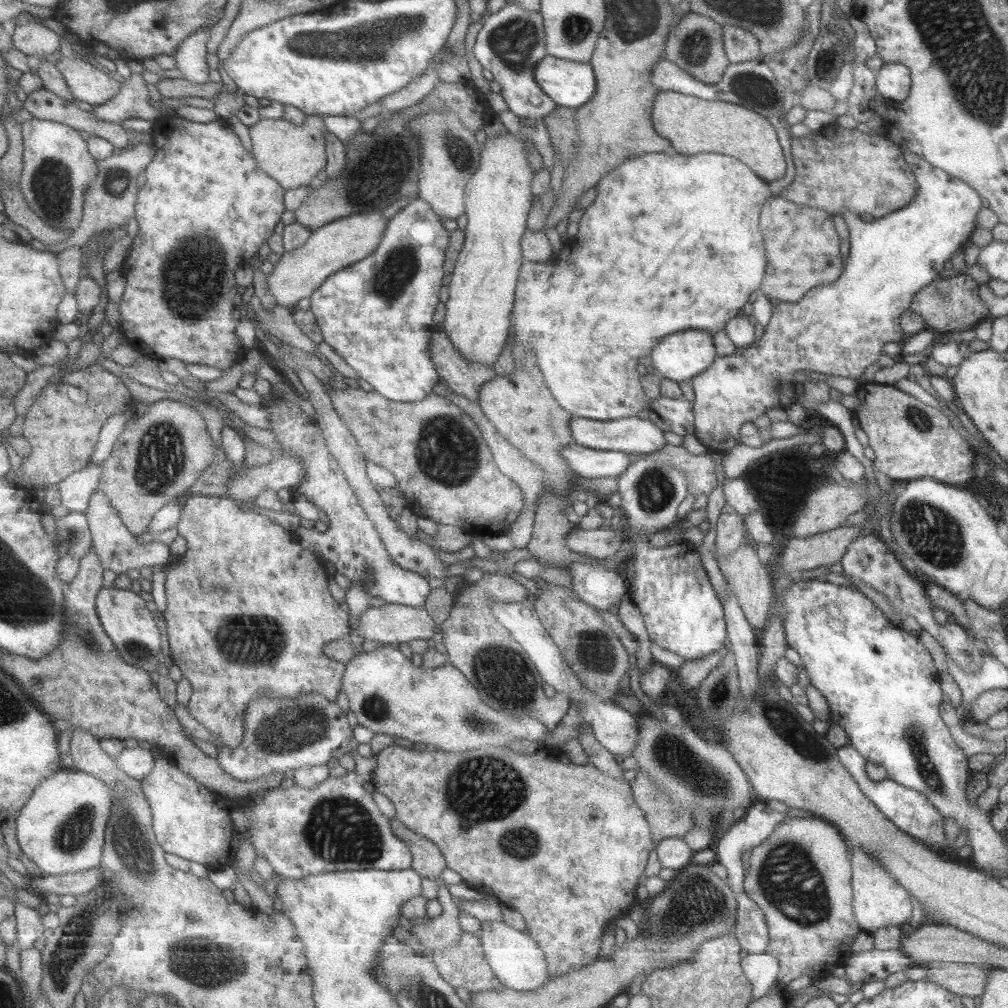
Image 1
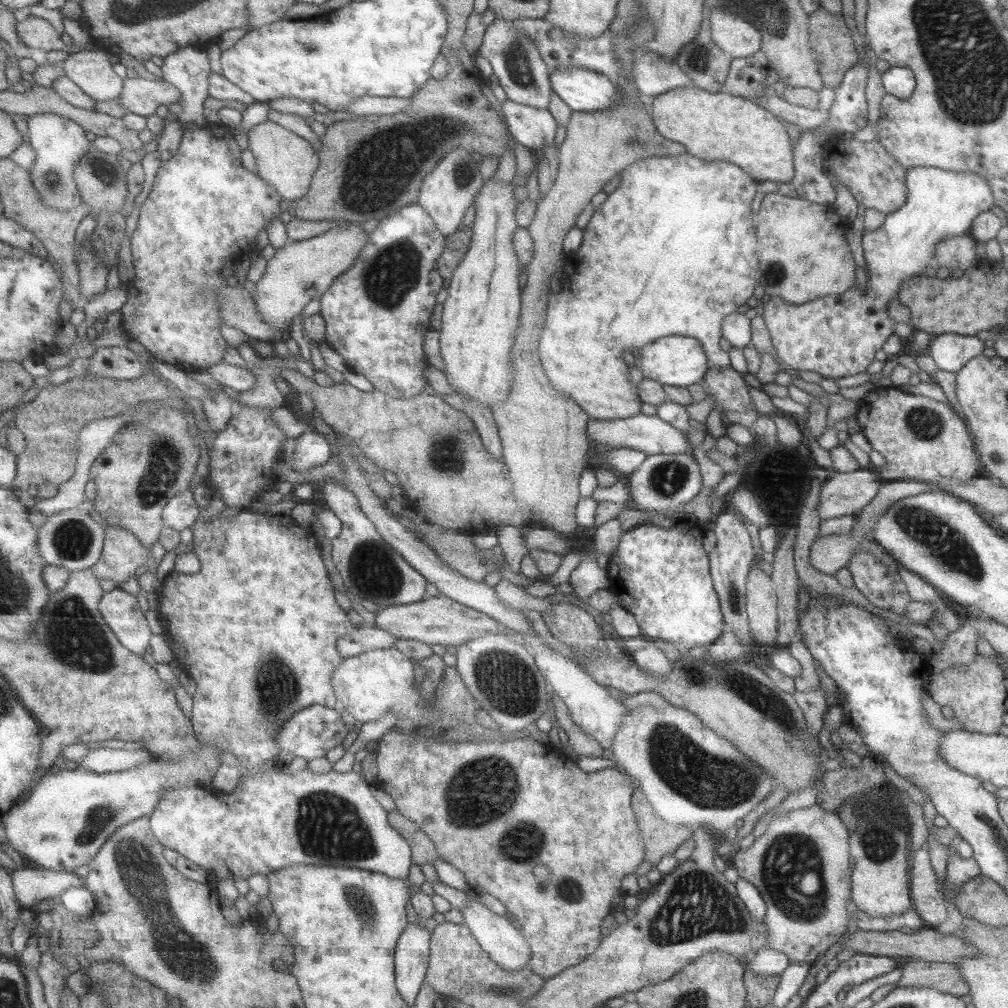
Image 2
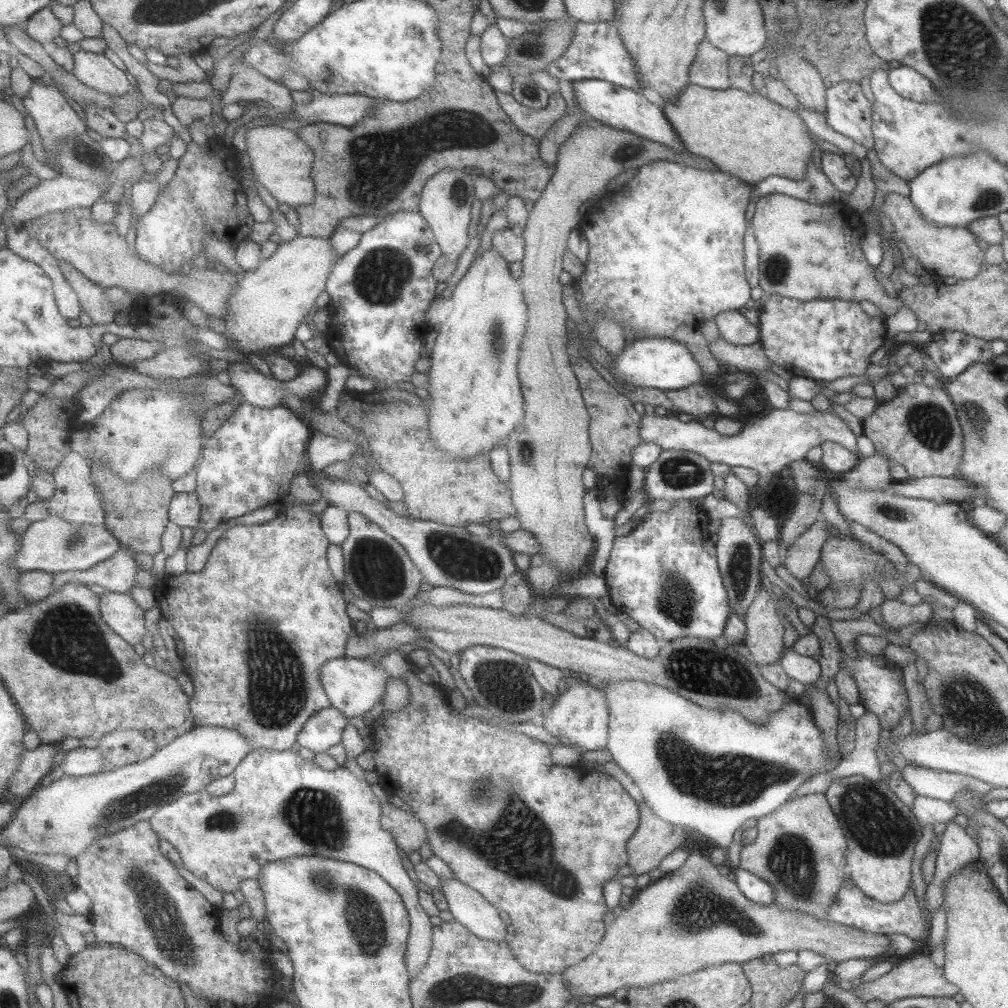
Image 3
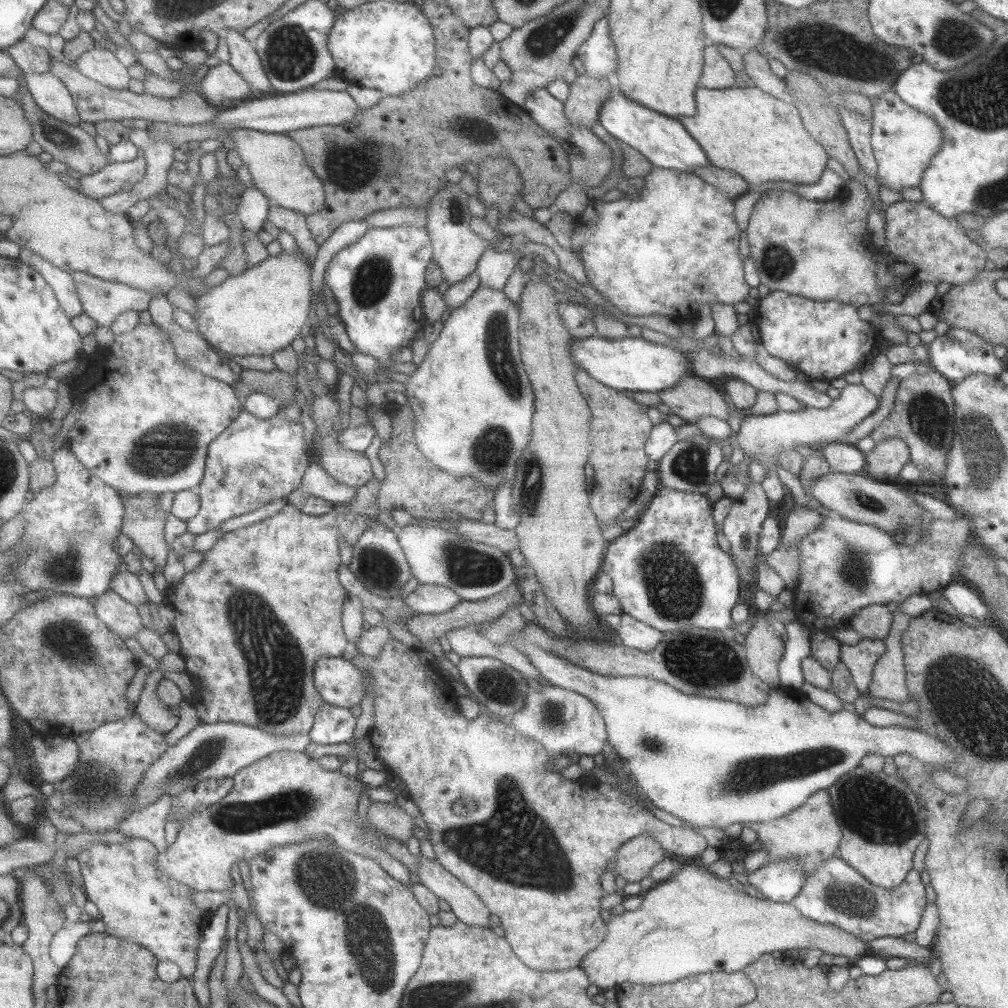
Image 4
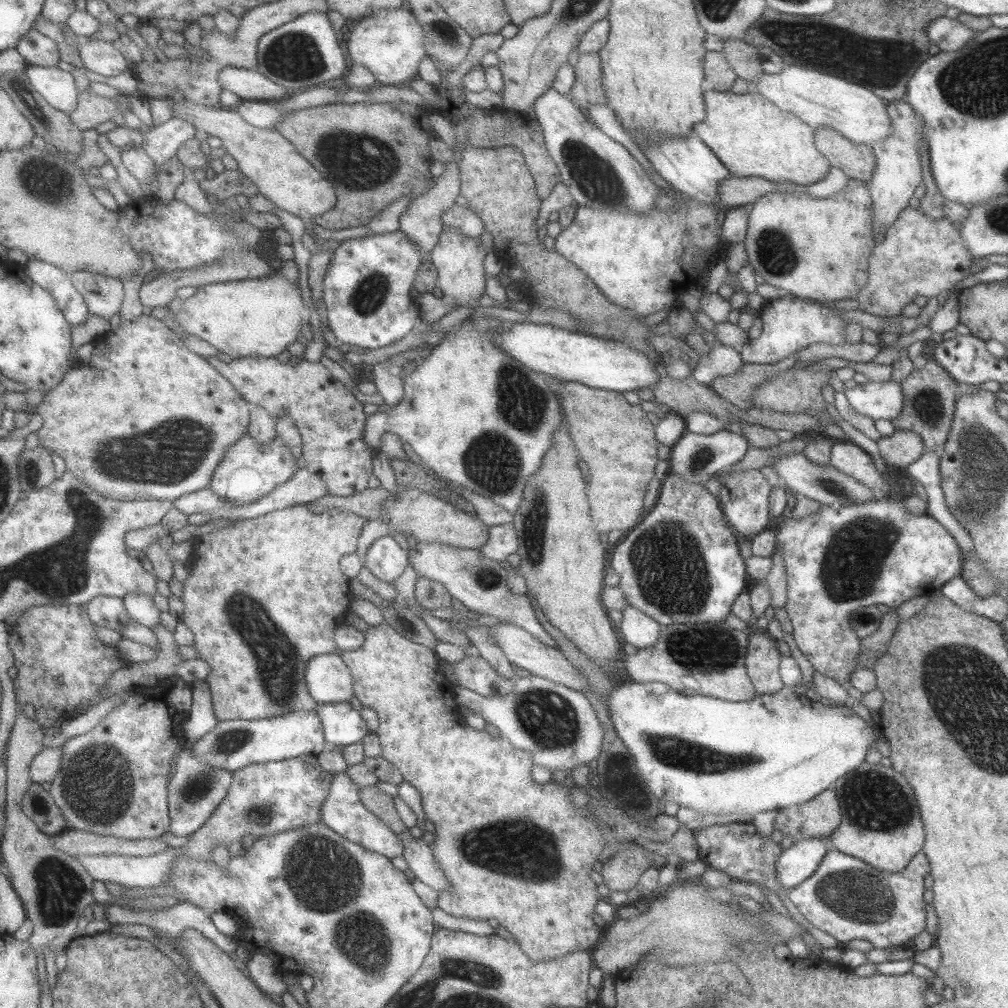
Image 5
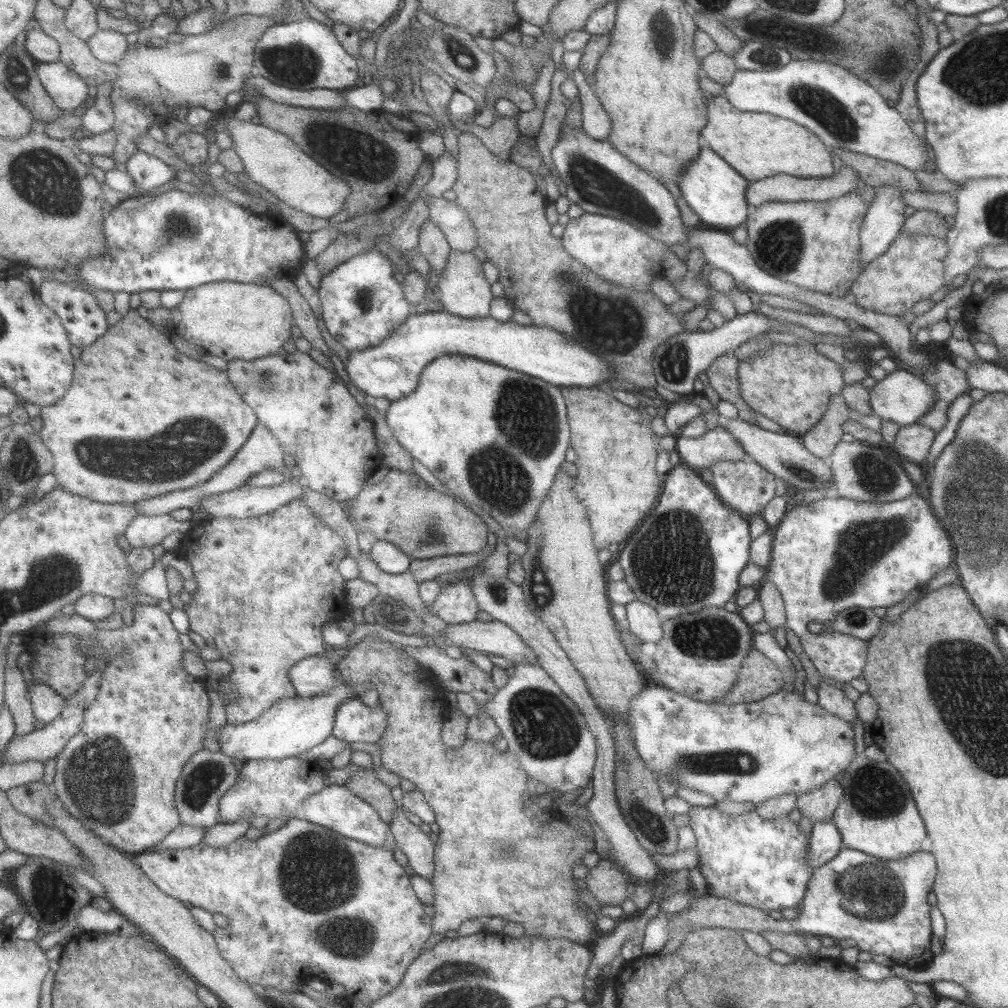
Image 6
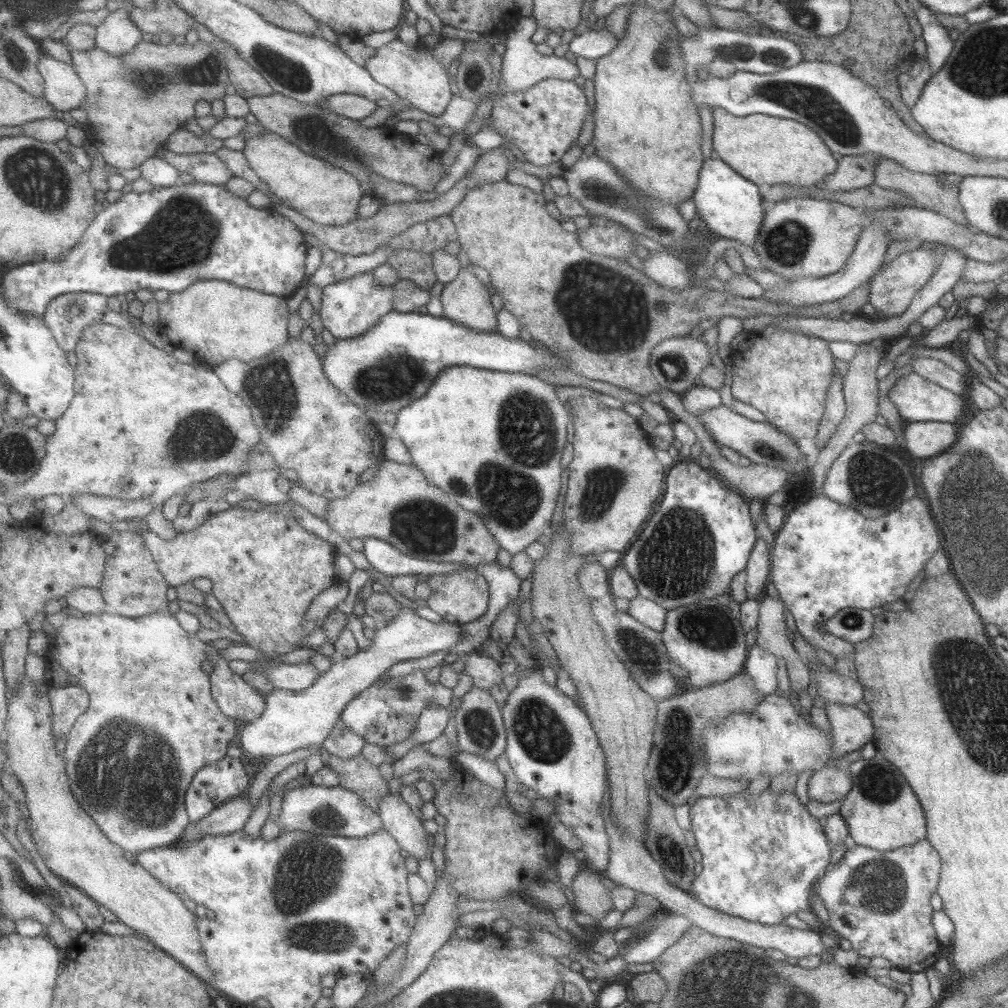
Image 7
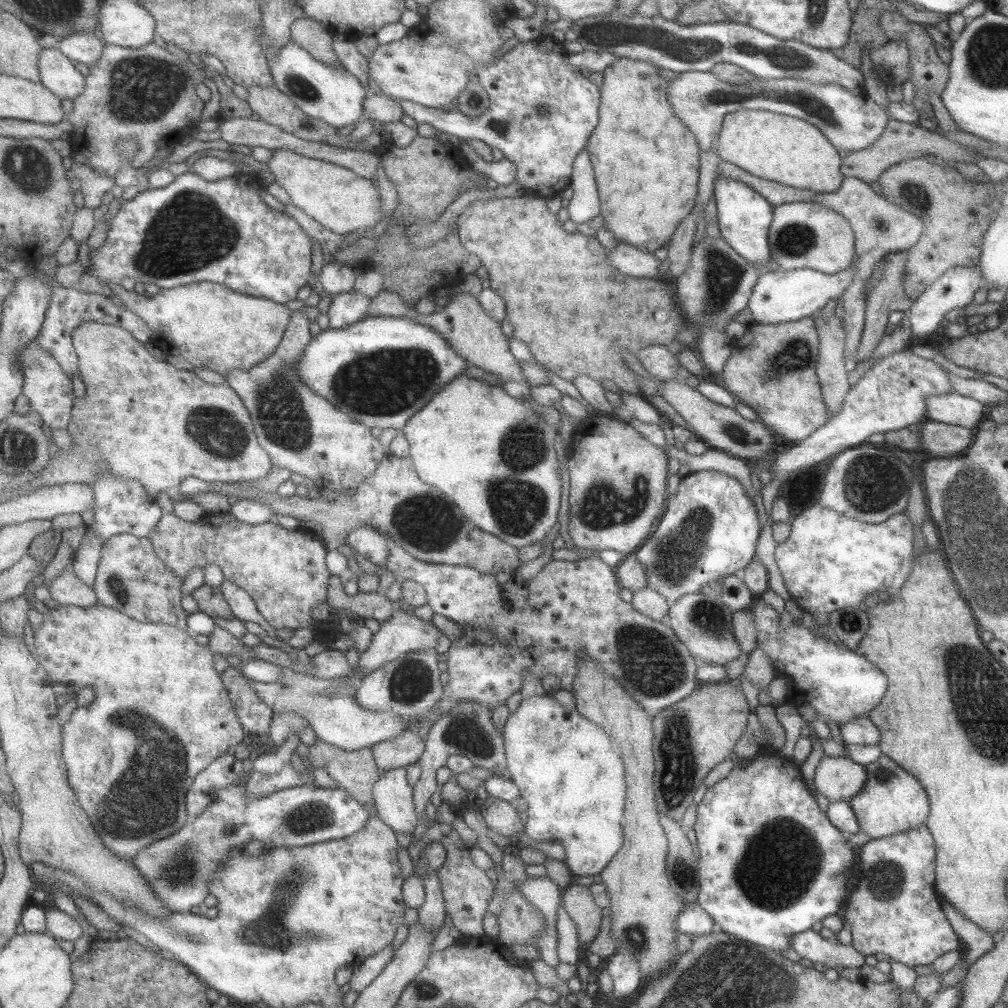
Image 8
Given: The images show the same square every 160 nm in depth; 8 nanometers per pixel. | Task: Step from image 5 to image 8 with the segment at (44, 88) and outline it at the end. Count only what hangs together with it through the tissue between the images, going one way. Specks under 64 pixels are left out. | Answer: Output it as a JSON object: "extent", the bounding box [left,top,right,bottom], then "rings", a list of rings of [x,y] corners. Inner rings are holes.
{"extent":[40,48,86,101],"rings":[[[44,48],[40,58],[42,83],[59,98],[74,101],[86,89],[86,71],[59,48]]]}

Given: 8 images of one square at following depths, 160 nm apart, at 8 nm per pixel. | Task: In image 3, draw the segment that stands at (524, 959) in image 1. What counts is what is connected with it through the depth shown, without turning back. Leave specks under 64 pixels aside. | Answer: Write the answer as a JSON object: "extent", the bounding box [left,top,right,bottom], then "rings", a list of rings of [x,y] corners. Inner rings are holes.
{"extent":[440,878,509,939],"rings":[[[455,878],[440,879],[440,890],[447,904],[447,910],[454,921],[464,925],[478,939],[509,939],[507,927],[499,918],[498,910],[487,902],[474,888]]]}

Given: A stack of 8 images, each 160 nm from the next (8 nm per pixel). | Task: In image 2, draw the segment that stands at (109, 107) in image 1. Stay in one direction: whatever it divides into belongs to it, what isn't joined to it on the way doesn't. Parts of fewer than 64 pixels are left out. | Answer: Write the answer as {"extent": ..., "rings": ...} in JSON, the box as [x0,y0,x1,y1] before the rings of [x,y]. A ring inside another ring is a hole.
{"extent":[120,77,182,117],"rings":[[[134,77],[124,79],[125,86],[120,96],[120,104],[129,113],[144,117],[153,116],[157,106],[181,102],[182,92],[166,80],[148,80]]]}

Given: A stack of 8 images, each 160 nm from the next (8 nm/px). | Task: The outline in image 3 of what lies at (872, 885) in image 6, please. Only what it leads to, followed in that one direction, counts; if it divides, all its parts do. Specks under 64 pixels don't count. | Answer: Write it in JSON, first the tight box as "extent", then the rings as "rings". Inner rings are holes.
{"extent":[827,875,928,939],"rings":[[[848,875],[839,887],[834,901],[830,902],[827,909],[827,919],[832,922],[850,926],[857,930],[867,931],[875,934],[904,934],[909,938],[918,939],[925,934],[928,923],[923,924],[921,920],[921,908],[911,887],[897,902],[883,904],[871,898],[867,898],[853,883]]]}

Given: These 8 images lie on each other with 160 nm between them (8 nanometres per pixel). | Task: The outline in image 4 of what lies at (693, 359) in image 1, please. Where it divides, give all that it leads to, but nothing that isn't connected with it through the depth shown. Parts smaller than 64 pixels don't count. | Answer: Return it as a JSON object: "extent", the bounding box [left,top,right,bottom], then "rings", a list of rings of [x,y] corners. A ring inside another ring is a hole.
{"extent":[570,336,692,392],"rings":[[[591,336],[572,337],[570,353],[579,370],[585,371],[597,382],[623,391],[654,392],[675,386],[681,378],[692,374],[690,358],[678,348],[656,344],[641,336],[627,336],[619,340]]]}

